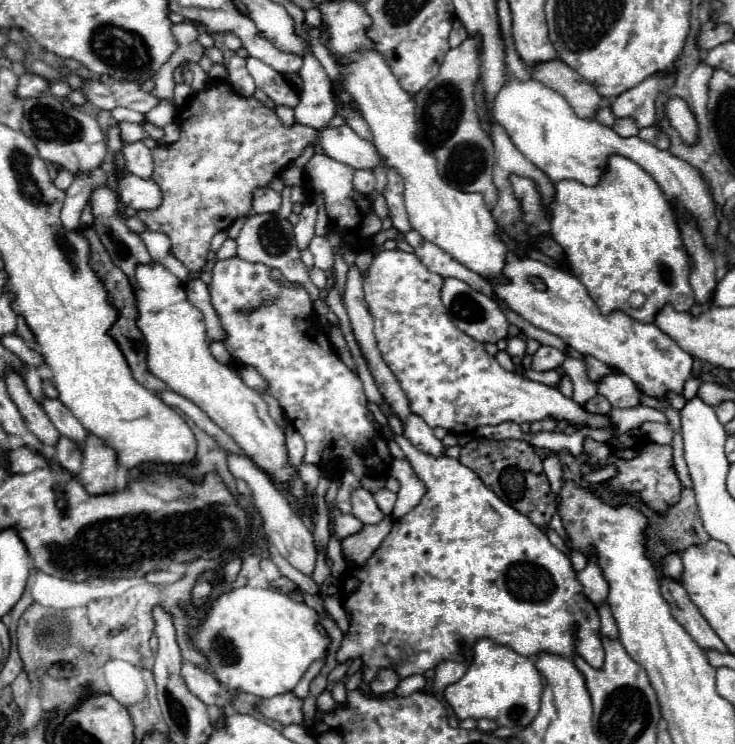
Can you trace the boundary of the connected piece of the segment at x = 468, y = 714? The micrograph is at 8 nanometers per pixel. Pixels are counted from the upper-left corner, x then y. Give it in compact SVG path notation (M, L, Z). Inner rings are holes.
M482 638L474 644L472 662L470 662L466 674L456 684L450 684L444 688L444 698L452 706L452 710L456 712L456 716L460 720L464 720L464 718L474 718L474 720L490 718L498 726L510 726L510 728L512 726L526 726L534 720L534 716L540 710L540 696L542 696L542 676L536 670L536 666L530 662L530 658L520 656L514 650L500 646L488 638Z

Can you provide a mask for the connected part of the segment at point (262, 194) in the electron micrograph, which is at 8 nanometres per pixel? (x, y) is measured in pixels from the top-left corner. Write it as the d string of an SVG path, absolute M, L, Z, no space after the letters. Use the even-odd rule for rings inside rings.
M258 188L252 196L252 212L278 212L280 210L280 194L272 188Z

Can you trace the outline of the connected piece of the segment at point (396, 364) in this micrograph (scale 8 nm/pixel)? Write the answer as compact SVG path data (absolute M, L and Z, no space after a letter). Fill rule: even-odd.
M382 250L374 254L370 268L364 274L364 296L370 308L370 314L374 316L374 334L378 342L378 350L382 354L382 360L388 364L396 380L400 382L402 390L406 392L410 410L418 414L428 426L436 428L442 426L448 432L462 434L472 432L486 424L500 424L506 420L512 420L516 424L522 422L536 422L544 420L548 416L556 420L568 420L572 426L584 424L592 428L602 428L608 424L606 416L590 414L580 404L576 404L572 398L566 398L560 394L558 388L532 382L524 376L518 376L514 372L504 370L494 356L490 356L484 350L484 344L466 336L462 330L458 330L448 312L444 312L444 304L440 300L440 288L442 278L434 272L430 272L412 252L402 250Z

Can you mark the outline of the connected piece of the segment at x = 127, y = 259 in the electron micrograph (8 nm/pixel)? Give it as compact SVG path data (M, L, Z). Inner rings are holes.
M96 188L90 196L90 202L92 202L92 214L94 214L94 224L92 228L98 232L102 244L106 246L110 258L114 260L114 264L130 278L130 282L134 284L134 268L136 264L148 264L152 262L144 242L140 240L138 234L132 234L128 228L126 228L126 220L124 218L118 218L118 196L114 190L108 190L108 188Z

